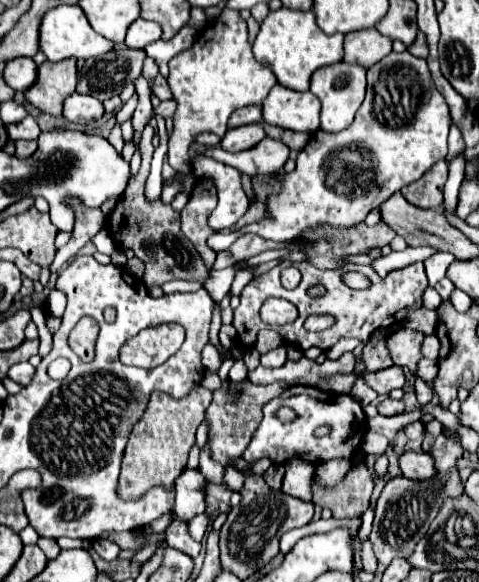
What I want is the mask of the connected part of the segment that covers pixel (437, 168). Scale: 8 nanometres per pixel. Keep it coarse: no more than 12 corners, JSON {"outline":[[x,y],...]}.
{"outline":[[441,159],[401,193],[421,209],[443,205],[447,163]]}

